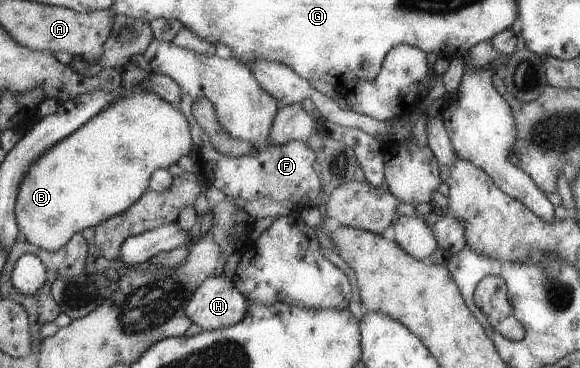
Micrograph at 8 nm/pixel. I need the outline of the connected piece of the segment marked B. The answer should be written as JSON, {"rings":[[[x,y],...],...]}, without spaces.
{"rings":[[[129,60],[122,69],[122,82],[126,89],[124,95],[120,95],[120,99],[116,99],[100,114],[94,115],[74,133],[52,145],[42,157],[34,161],[34,165],[24,175],[16,213],[20,234],[27,243],[57,251],[77,232],[95,227],[128,210],[128,207],[143,198],[143,194],[150,188],[151,176],[157,170],[168,170],[180,157],[190,156],[194,144],[191,129],[194,125],[188,123],[187,117],[174,104],[167,103],[154,91],[140,89],[142,81],[146,81],[150,74],[140,69],[136,63]]]}

